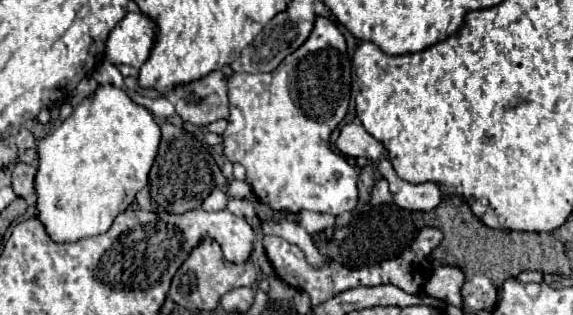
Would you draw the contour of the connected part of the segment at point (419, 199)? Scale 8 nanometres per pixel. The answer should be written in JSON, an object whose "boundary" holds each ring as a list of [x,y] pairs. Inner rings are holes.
{"boundary":[[[386,157],[380,159],[378,171],[388,181],[394,203],[402,209],[432,211],[442,201],[442,193],[436,183],[408,183],[400,179]]]}

